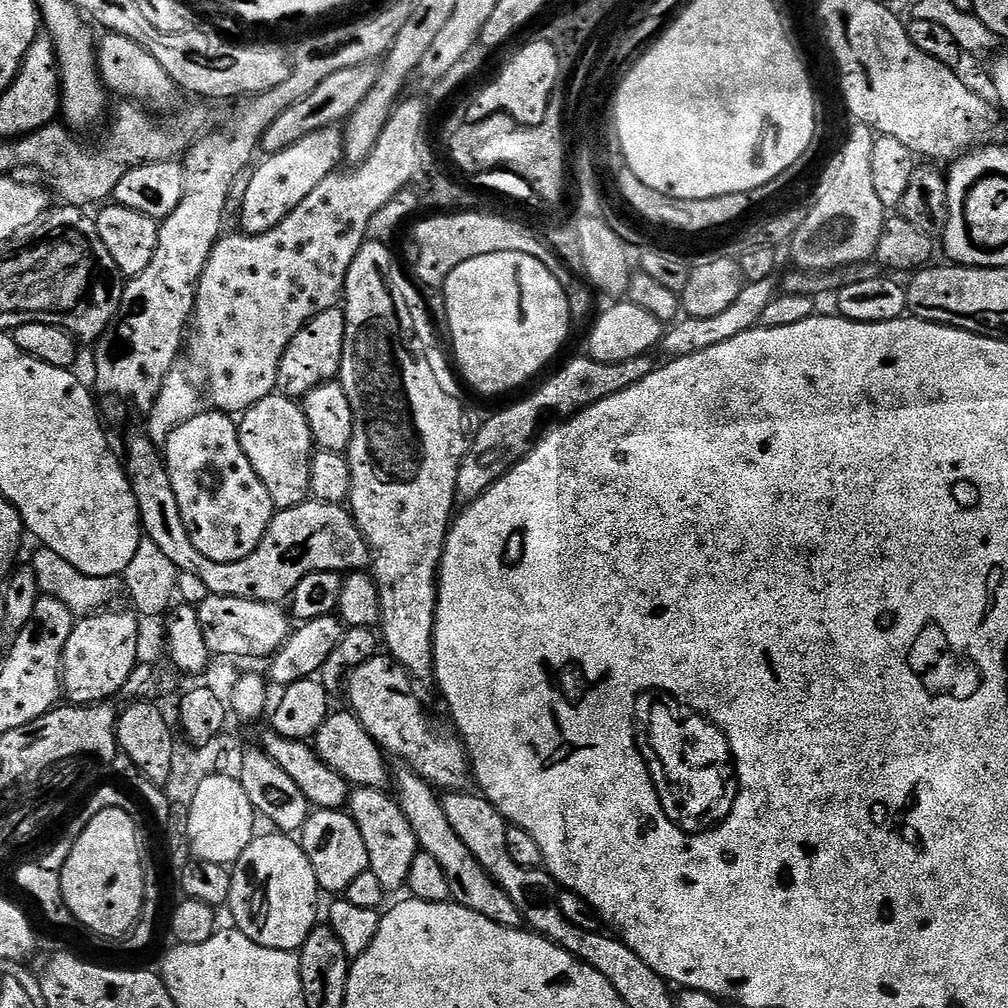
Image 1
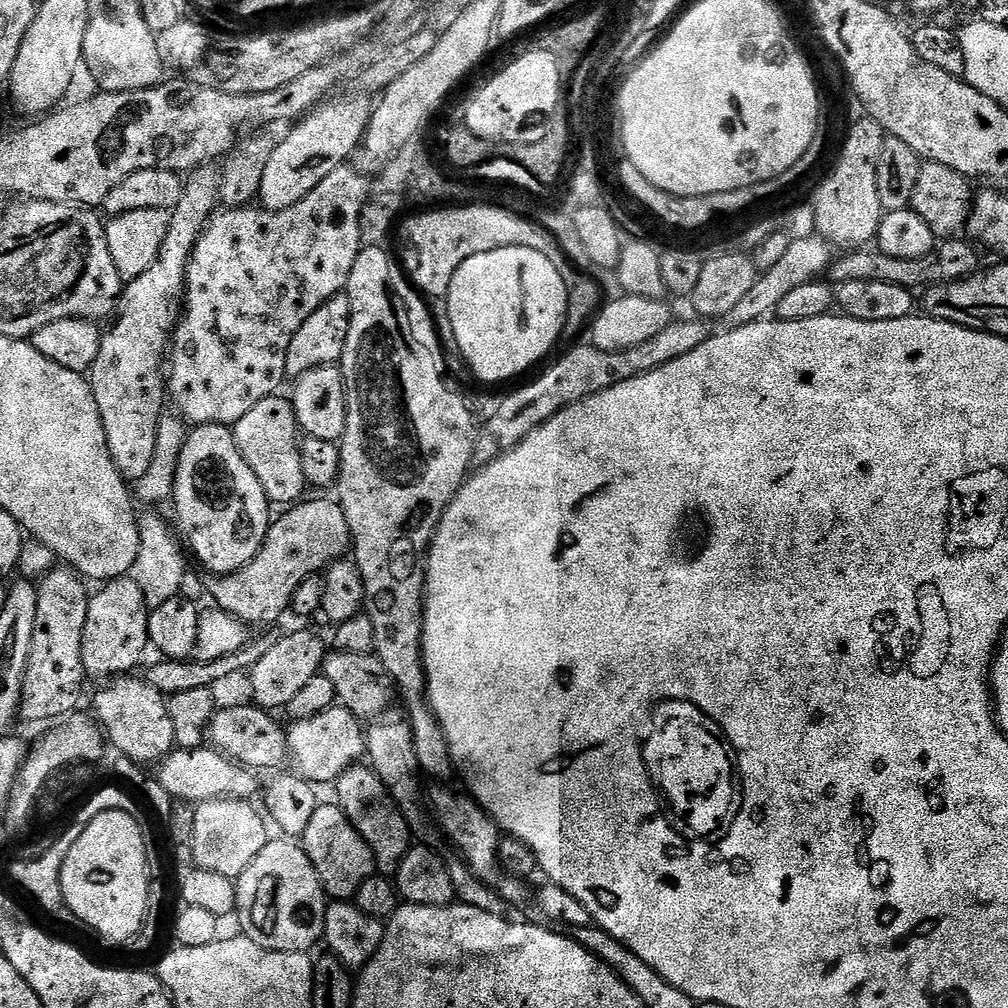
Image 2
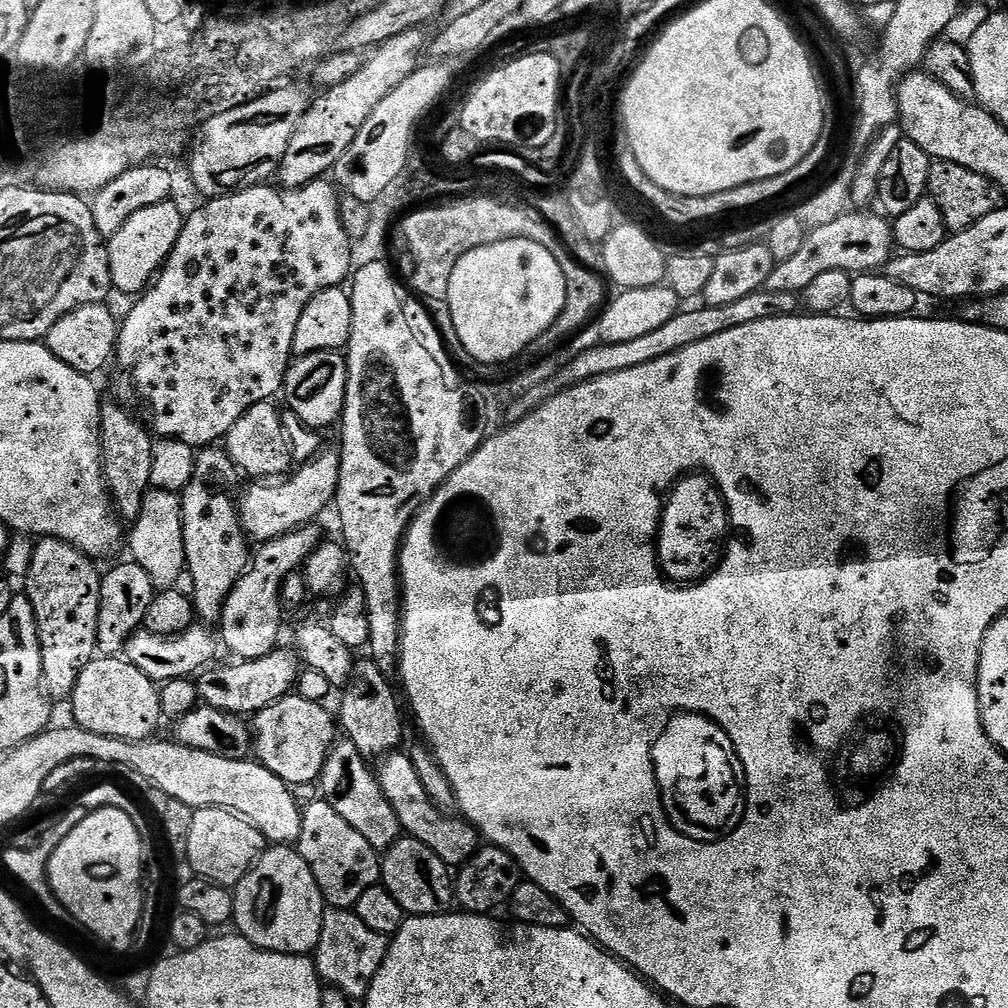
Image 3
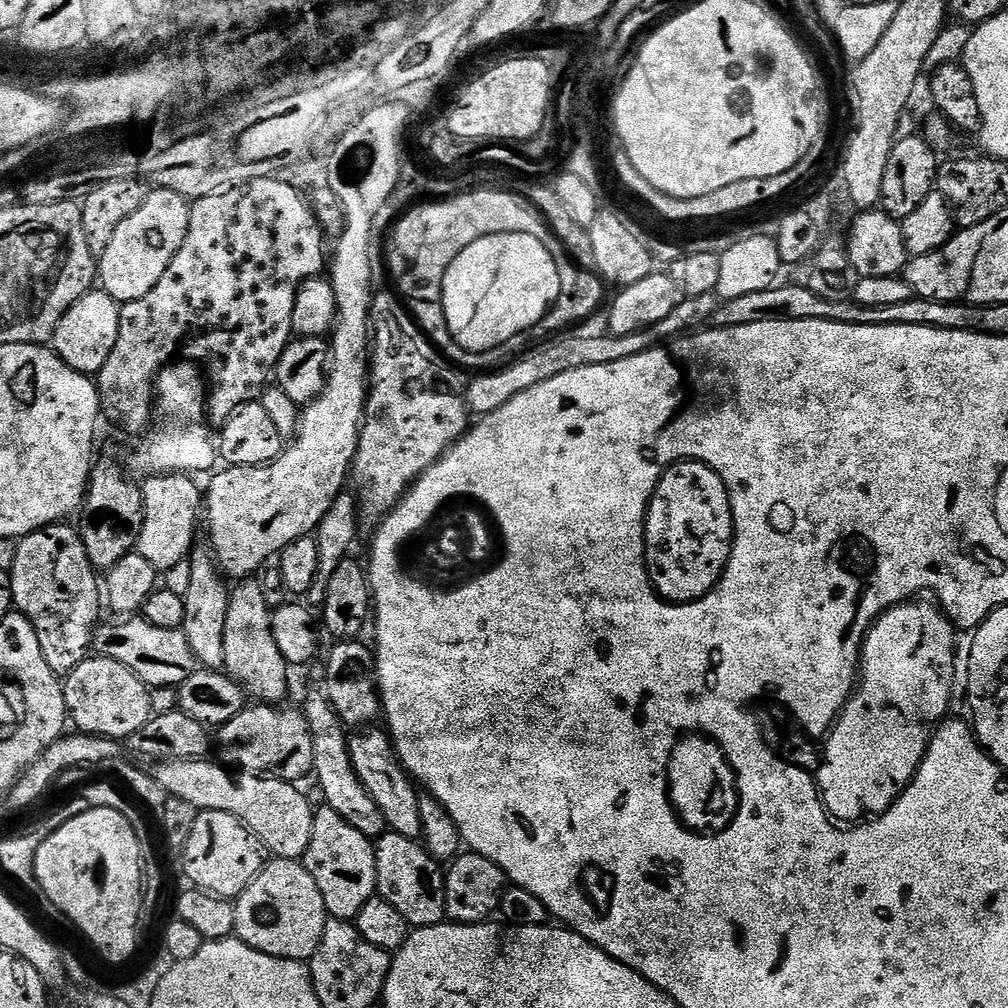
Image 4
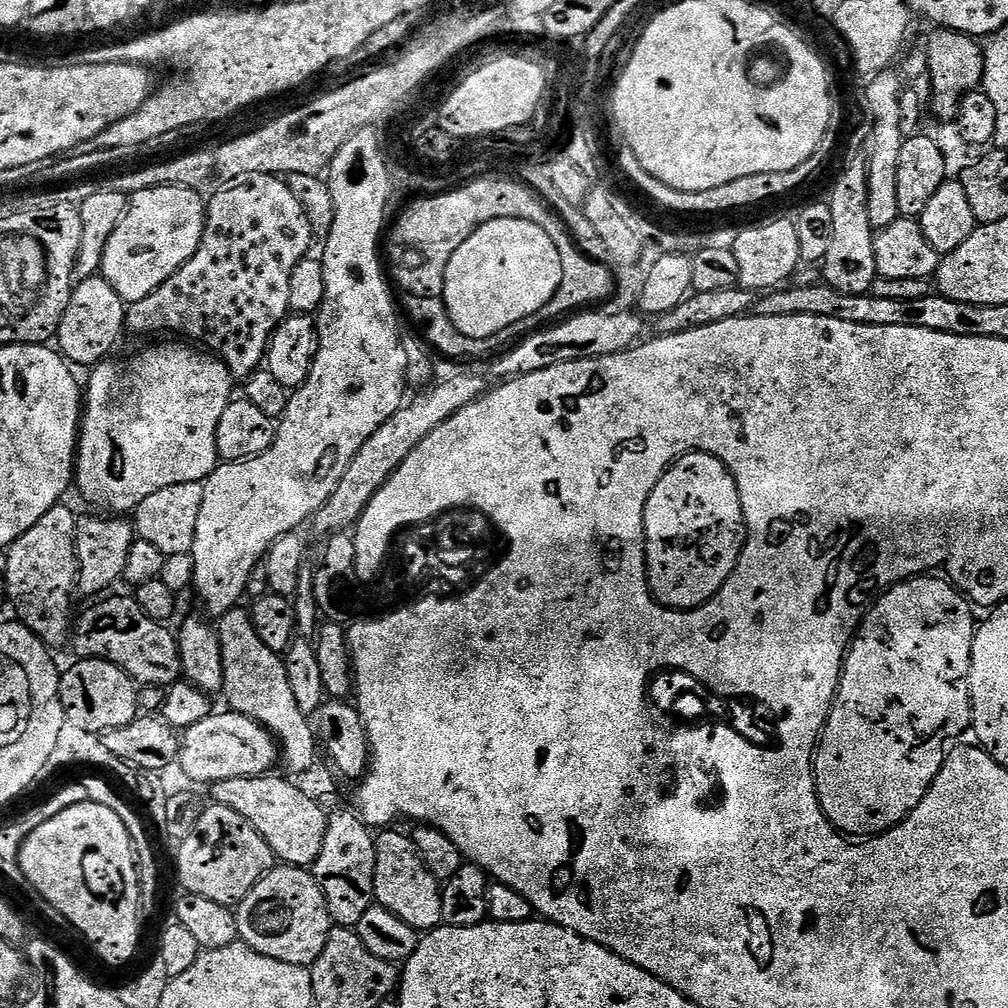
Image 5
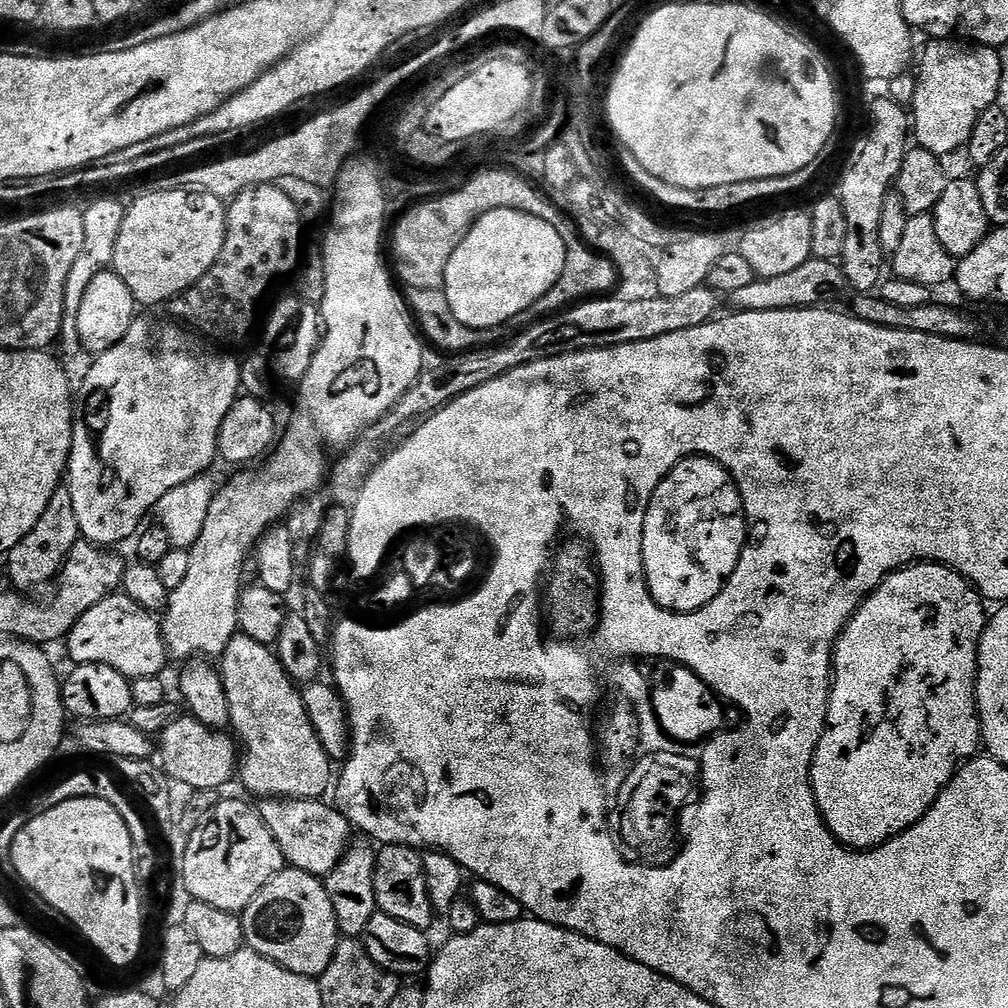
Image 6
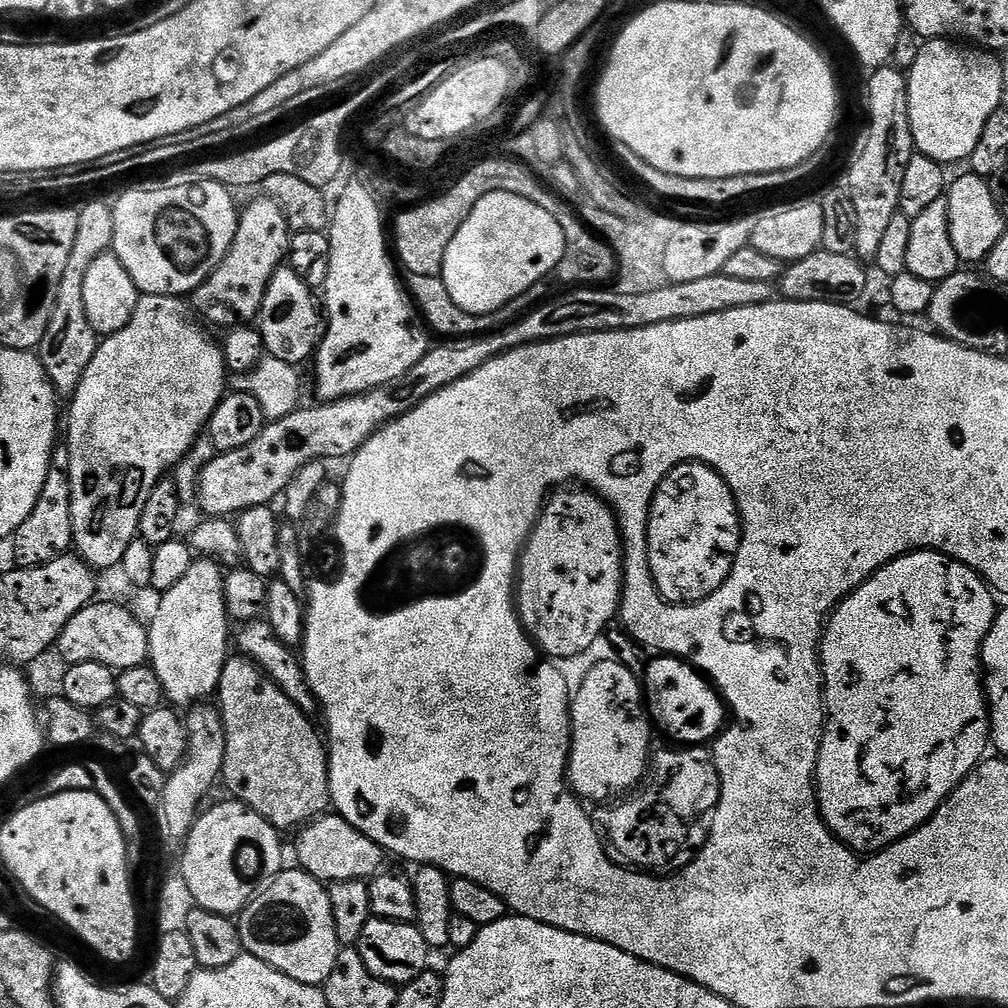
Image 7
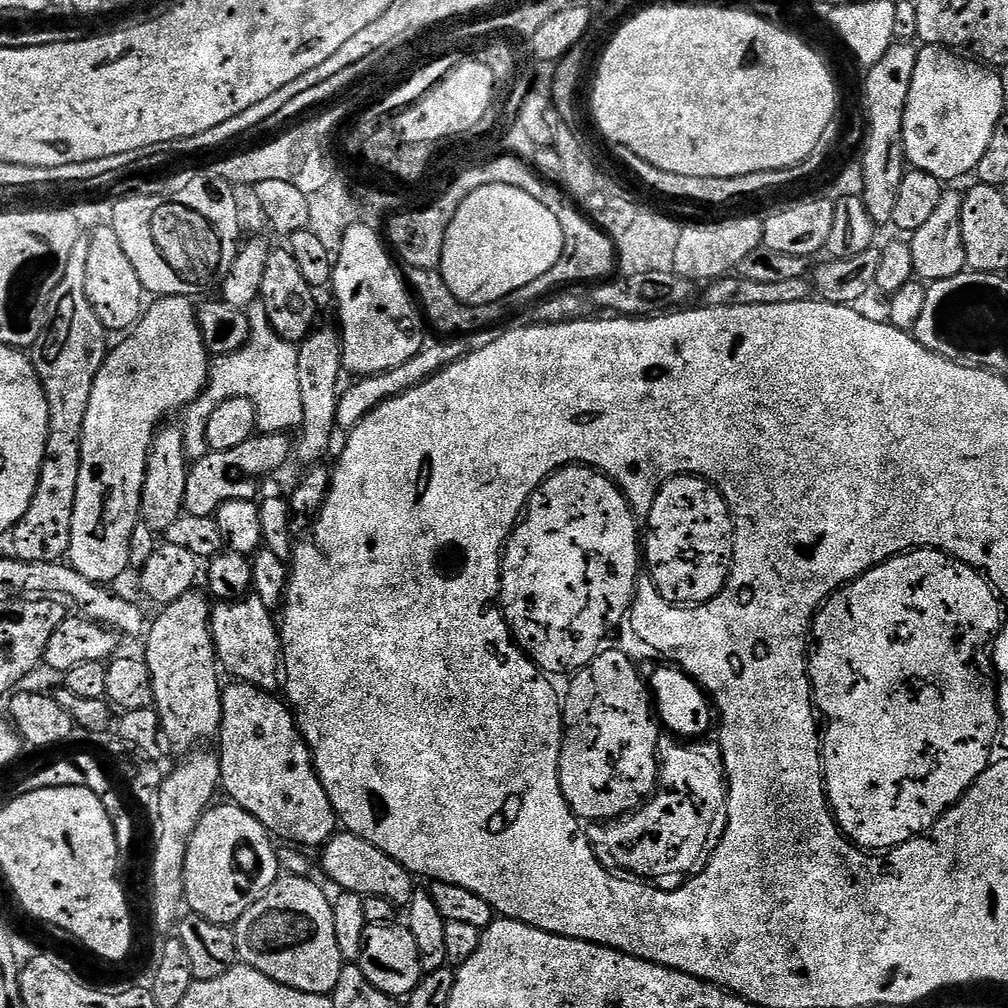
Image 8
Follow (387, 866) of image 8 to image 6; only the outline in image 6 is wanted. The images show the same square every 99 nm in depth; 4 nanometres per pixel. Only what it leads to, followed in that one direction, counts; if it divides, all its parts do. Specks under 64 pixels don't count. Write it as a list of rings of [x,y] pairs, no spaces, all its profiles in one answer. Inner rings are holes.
[[[264,798],[259,801],[258,811],[266,822],[270,834],[278,842],[285,861],[291,867],[311,876],[328,876],[350,847],[350,825],[344,814],[331,803],[319,800],[281,800]]]

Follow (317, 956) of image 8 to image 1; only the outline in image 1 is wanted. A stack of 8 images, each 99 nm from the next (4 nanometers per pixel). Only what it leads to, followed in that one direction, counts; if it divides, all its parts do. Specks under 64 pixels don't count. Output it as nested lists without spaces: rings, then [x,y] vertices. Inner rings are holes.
[[[274,834],[276,836],[257,835],[242,850],[242,858],[231,865],[232,889],[227,907],[232,908],[232,920],[235,927],[246,938],[258,942],[258,946],[270,946],[274,950],[296,952],[306,942],[306,938],[318,923],[316,903],[322,899],[318,882],[314,878],[314,866],[310,866],[310,858],[300,848],[299,843],[291,835]]]

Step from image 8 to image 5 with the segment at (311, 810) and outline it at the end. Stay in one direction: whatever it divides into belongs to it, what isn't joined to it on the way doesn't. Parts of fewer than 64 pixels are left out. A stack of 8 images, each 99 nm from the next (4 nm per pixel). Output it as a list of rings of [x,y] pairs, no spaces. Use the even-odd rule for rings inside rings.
[[[237,606],[224,613],[218,620],[220,645],[222,646],[222,666],[224,667],[223,699],[228,699],[227,707],[233,712],[241,712],[259,721],[276,738],[282,749],[283,763],[288,763],[292,772],[308,772],[316,764],[317,733],[312,733],[312,724],[307,720],[305,709],[300,707],[294,690],[290,688],[290,678],[286,674],[283,659],[266,642],[262,642],[260,632],[252,621],[252,613],[247,607]]]

